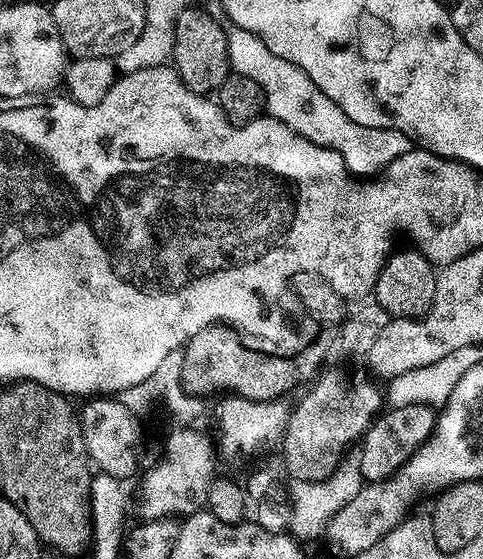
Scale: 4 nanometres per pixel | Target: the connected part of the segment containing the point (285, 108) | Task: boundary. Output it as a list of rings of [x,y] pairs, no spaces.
[[[228,23],[223,33],[227,39],[232,69],[240,76],[253,78],[253,82],[261,86],[266,115],[285,122],[285,126],[289,126],[289,130],[293,130],[301,138],[341,154],[352,176],[374,177],[407,152],[409,141],[405,134],[392,128],[370,128],[353,122],[353,118],[349,118],[349,114],[341,110],[341,106],[325,98],[325,94],[321,94],[321,90],[313,86],[305,70],[301,70],[293,61],[273,54],[273,50],[269,50],[269,46],[265,46],[259,36],[249,34],[233,23]]]

